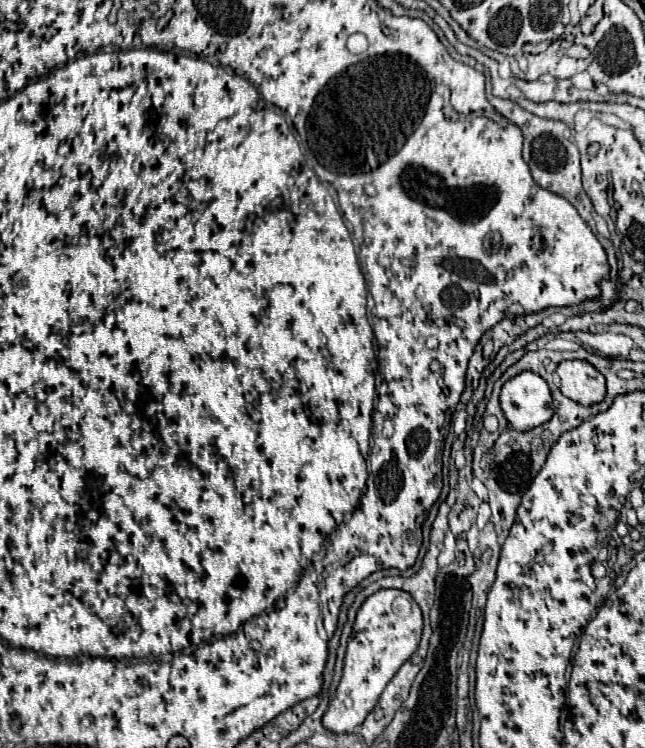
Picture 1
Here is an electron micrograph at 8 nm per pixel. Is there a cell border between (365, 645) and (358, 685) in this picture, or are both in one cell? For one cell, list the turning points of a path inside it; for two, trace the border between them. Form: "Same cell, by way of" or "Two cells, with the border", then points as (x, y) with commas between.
Same cell, by way of (364, 665)

